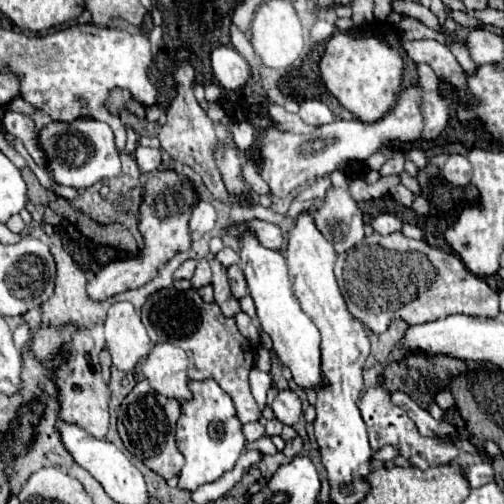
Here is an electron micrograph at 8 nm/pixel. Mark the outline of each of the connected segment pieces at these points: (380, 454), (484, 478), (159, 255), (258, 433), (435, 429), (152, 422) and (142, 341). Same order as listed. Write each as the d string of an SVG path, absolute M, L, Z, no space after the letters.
M383 446L383 448L379 448L379 450L375 450L373 452L373 462L389 462L389 460L395 460L399 456L399 450L395 448L395 446Z
M479 462L479 464L471 464L467 468L463 468L463 476L469 482L469 488L479 488L487 482L493 482L493 468L487 462Z
M175 170L153 172L145 184L143 204L141 204L141 214L139 214L139 230L143 232L143 238L145 238L143 252L137 258L111 262L109 266L105 266L95 278L87 282L89 298L107 300L113 294L125 292L129 288L139 288L157 274L163 262L169 262L177 252L189 250L191 232L189 232L187 222L189 222L191 208L195 206L195 202L197 202L197 194L189 180L179 176Z
M245 424L243 432L245 432L247 442L255 442L257 438L261 438L265 434L265 428L261 424Z
M393 392L391 396L393 396L393 402L395 402L397 406L401 406L401 408L409 414L409 418L415 422L415 426L417 426L417 430L419 430L421 436L457 434L457 430L455 430L451 424L447 424L447 422L437 422L427 410L419 408L419 406L417 406L409 396L405 396L403 392Z
M141 380L121 404L119 418L129 434L129 442L133 448L131 454L165 480L177 476L183 466L183 456L175 446L175 422L179 414L179 402L157 394L147 380Z
M117 302L109 308L105 320L105 340L113 366L129 372L143 360L149 350L149 336L131 302Z

